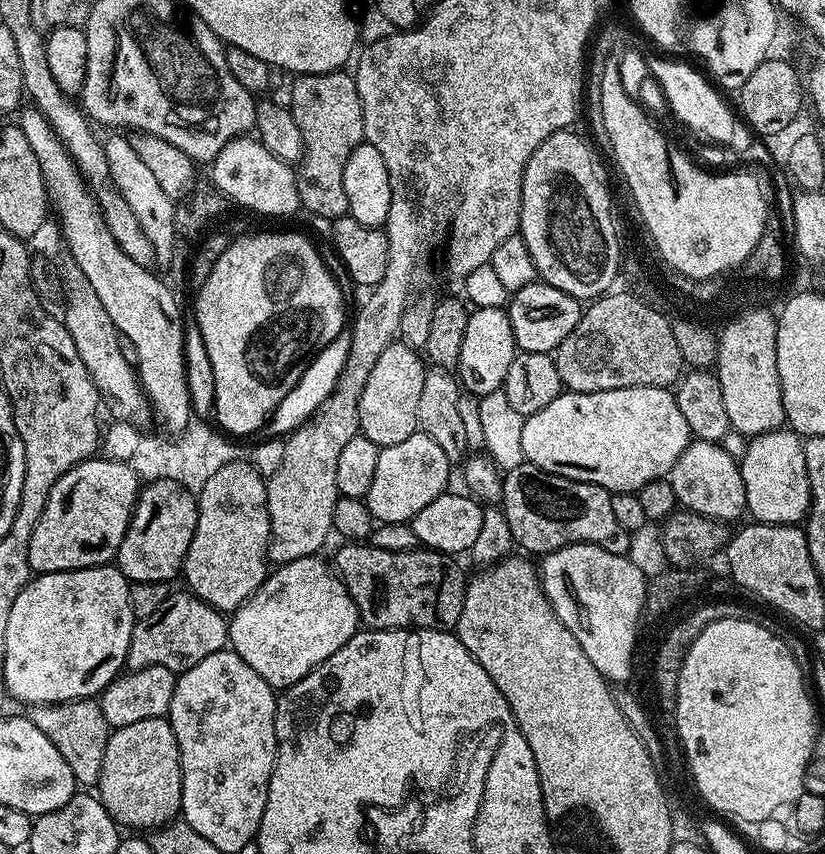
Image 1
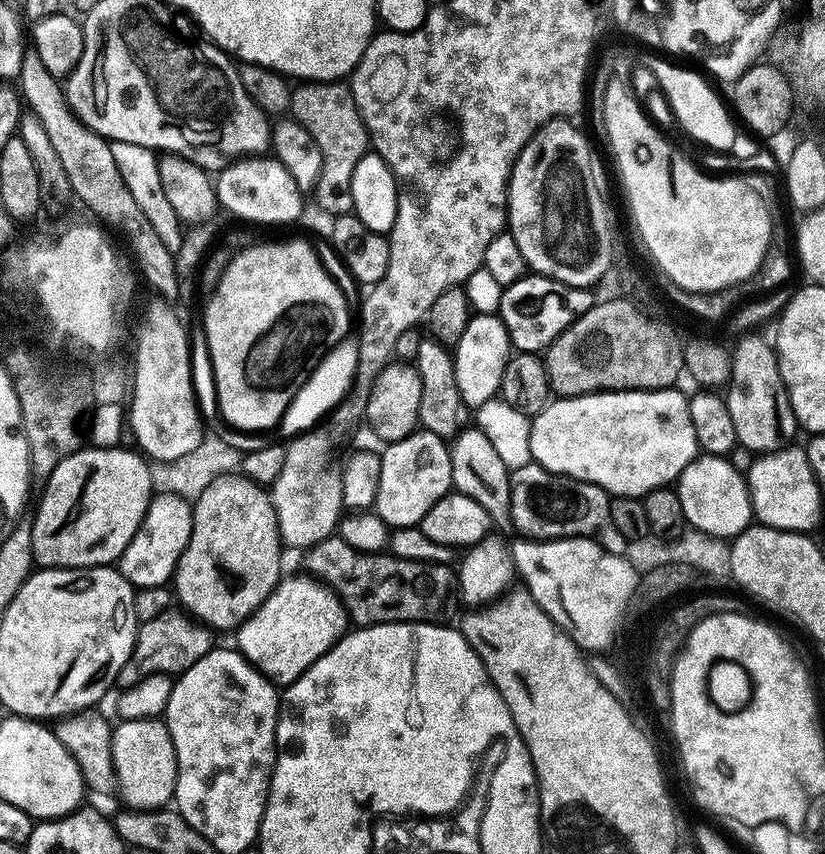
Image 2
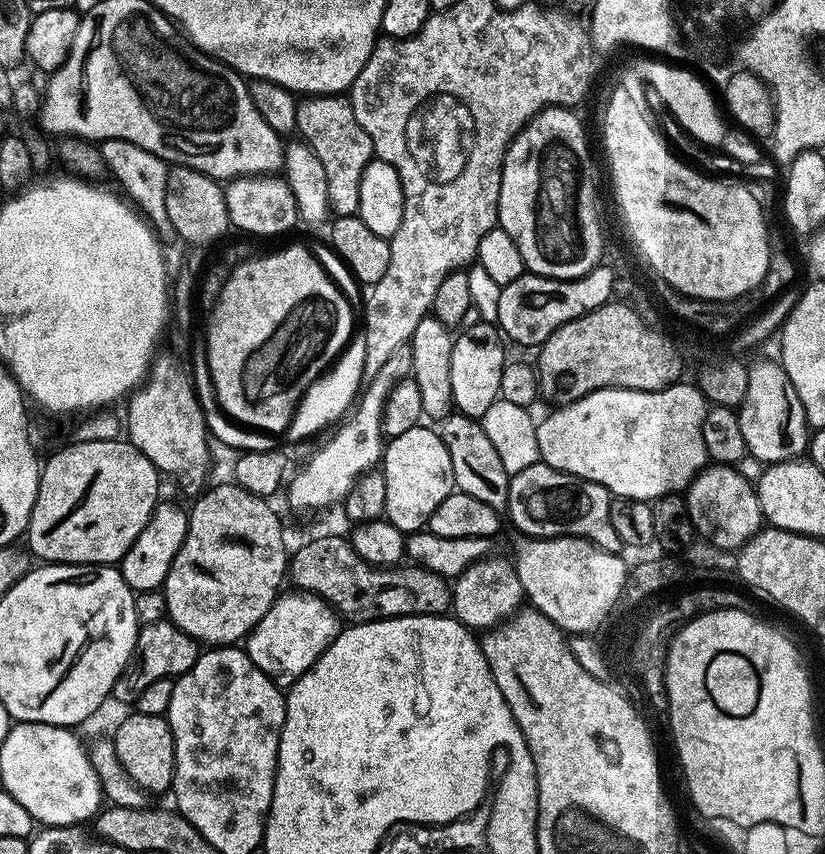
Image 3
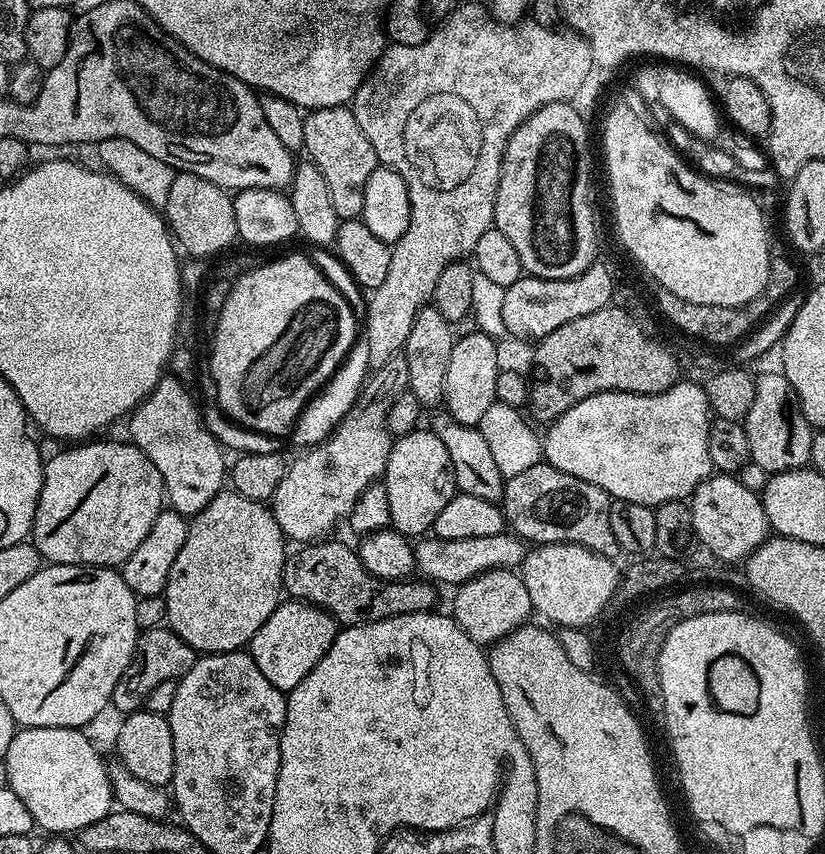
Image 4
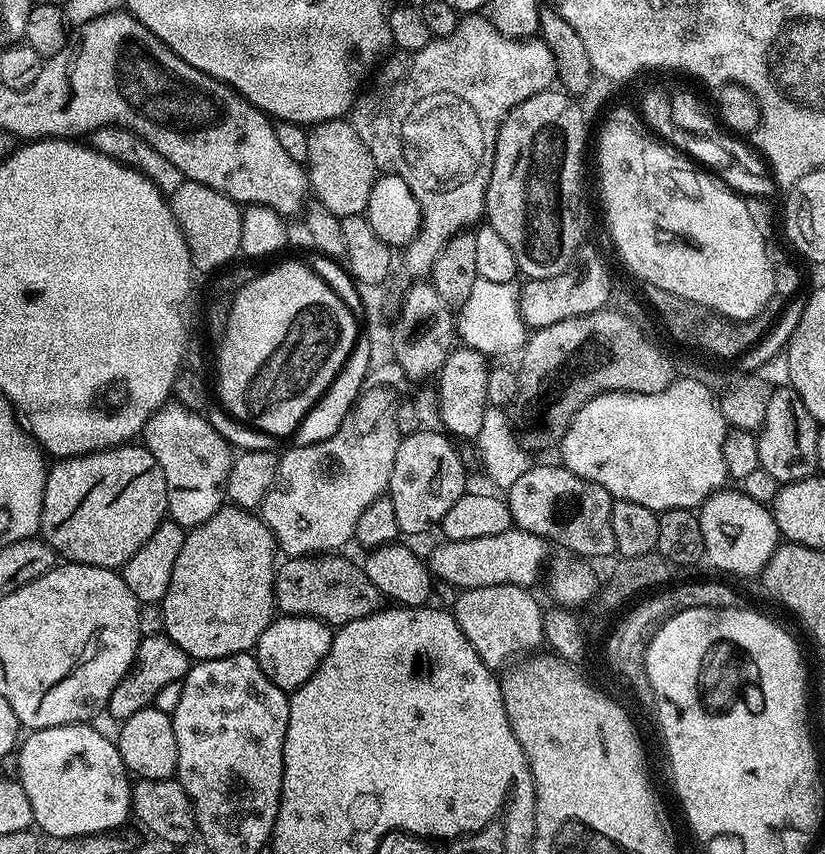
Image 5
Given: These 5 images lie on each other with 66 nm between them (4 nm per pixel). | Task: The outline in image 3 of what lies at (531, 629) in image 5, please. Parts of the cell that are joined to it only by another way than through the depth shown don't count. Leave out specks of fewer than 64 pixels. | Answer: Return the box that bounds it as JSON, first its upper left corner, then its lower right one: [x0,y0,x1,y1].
[451,555,525,630]

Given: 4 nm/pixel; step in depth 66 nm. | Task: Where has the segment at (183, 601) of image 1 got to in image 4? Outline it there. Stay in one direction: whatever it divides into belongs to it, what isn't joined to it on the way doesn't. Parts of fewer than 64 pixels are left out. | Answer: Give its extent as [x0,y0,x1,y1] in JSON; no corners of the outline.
[111,626,198,714]

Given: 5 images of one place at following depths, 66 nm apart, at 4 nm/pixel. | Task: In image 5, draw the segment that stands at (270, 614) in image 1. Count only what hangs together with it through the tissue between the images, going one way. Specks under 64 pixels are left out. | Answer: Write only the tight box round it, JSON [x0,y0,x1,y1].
[254,615,334,690]

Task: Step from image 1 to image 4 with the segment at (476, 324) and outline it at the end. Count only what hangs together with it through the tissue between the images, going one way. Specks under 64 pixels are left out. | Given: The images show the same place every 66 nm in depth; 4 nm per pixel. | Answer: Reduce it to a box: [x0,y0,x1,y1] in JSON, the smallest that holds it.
[442,330,502,426]

